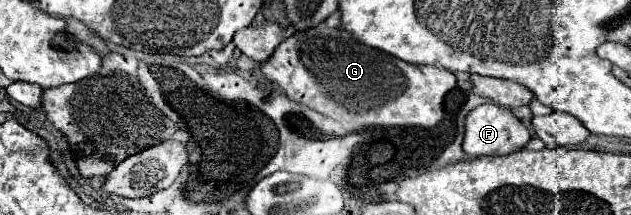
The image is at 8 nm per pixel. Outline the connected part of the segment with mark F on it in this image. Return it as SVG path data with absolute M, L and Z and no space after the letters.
M486 103L472 109L466 115L466 135L464 135L464 153L468 157L482 157L482 155L506 155L522 149L530 141L528 129L512 115L510 109L504 109L496 103Z

